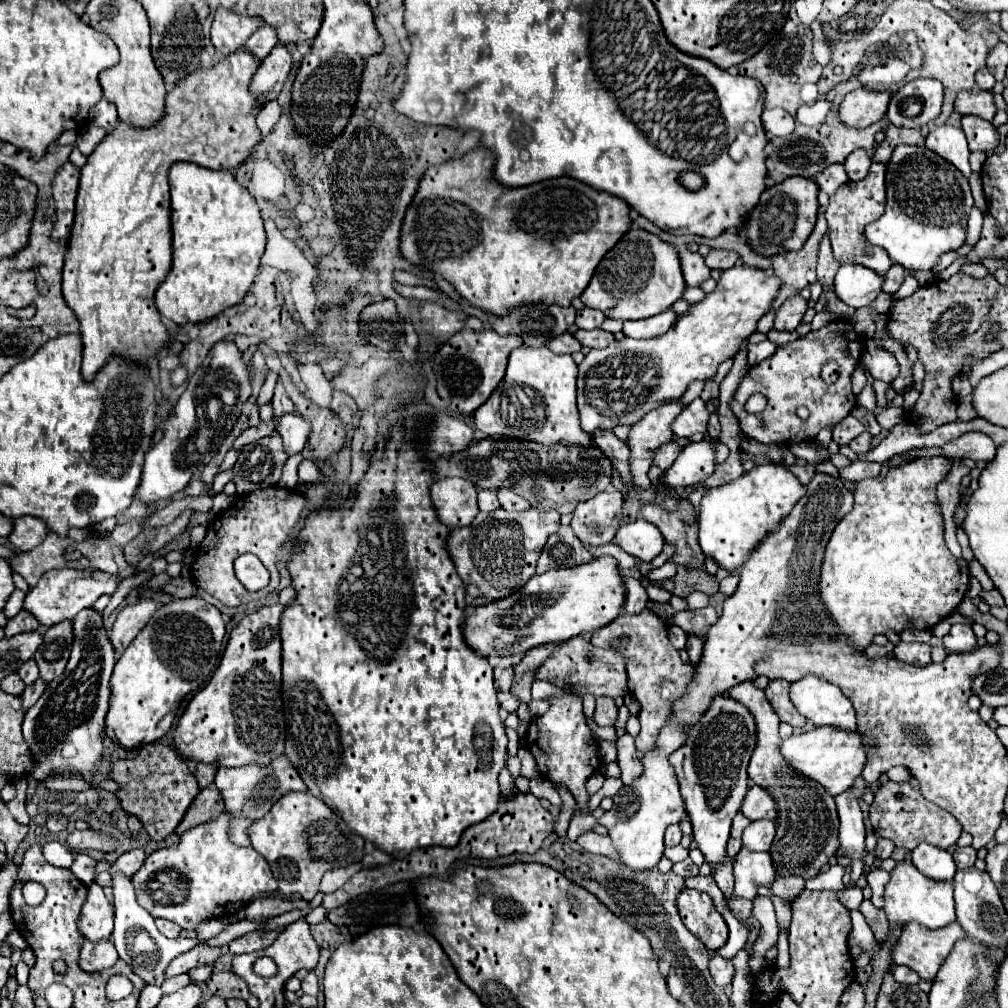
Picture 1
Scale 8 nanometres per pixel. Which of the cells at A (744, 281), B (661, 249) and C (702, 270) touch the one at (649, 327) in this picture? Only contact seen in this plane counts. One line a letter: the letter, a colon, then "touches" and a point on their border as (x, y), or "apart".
A: touches (655, 336)
B: touches (647, 317)
C: apart

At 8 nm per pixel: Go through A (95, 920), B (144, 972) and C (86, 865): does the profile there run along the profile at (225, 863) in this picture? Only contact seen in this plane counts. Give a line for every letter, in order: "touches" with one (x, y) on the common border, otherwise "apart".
A: apart
B: touches (137, 901)
C: apart

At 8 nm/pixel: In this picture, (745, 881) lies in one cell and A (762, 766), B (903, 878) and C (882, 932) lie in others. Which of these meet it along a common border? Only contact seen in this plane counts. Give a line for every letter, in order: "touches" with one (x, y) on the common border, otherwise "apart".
A: touches (772, 863)
B: apart
C: apart

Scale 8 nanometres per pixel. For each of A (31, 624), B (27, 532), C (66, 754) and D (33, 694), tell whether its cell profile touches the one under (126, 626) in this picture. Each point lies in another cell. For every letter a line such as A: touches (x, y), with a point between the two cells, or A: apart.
A: apart
B: apart
C: touches (111, 645)
D: apart

